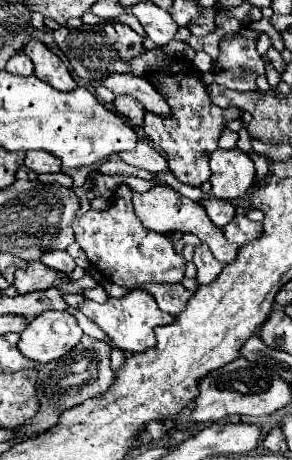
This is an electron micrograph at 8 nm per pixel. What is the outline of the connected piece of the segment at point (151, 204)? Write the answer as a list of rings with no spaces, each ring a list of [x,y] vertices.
[[[155,185],[151,187],[147,193],[133,193],[133,205],[135,205],[135,215],[141,219],[141,223],[157,233],[173,233],[173,231],[181,231],[181,233],[191,233],[195,235],[201,243],[207,243],[213,257],[217,257],[217,261],[221,261],[223,265],[231,263],[237,257],[239,247],[231,245],[225,241],[223,231],[217,229],[215,225],[211,225],[205,209],[201,207],[201,203],[195,203],[183,195],[179,195],[177,191],[173,191],[171,187],[161,187]]]

